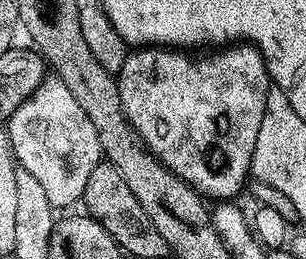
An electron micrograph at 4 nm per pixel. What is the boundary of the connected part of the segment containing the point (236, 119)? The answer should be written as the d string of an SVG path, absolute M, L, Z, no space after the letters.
M231 43L226 47L216 48L208 57L191 57L190 52L172 49L170 47L139 47L128 52L125 59L125 67L117 75L119 94L121 95L121 107L133 127L133 131L143 140L144 145L161 164L173 171L187 185L190 185L196 193L204 198L219 197L215 199L235 199L239 192L244 192L249 181L251 160L253 159L253 147L257 147L257 131L261 131L261 115L265 115L265 99L273 88L271 74L267 72L267 61L263 58L260 49L256 49L251 43Z

